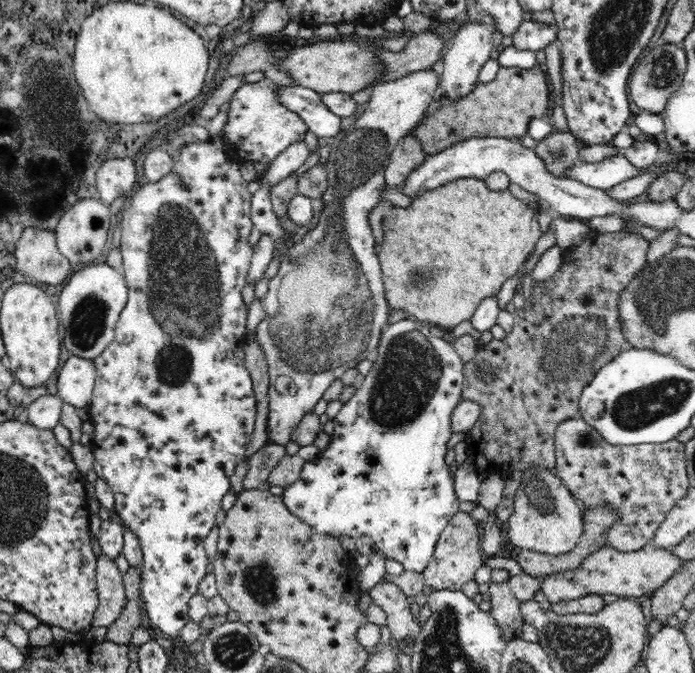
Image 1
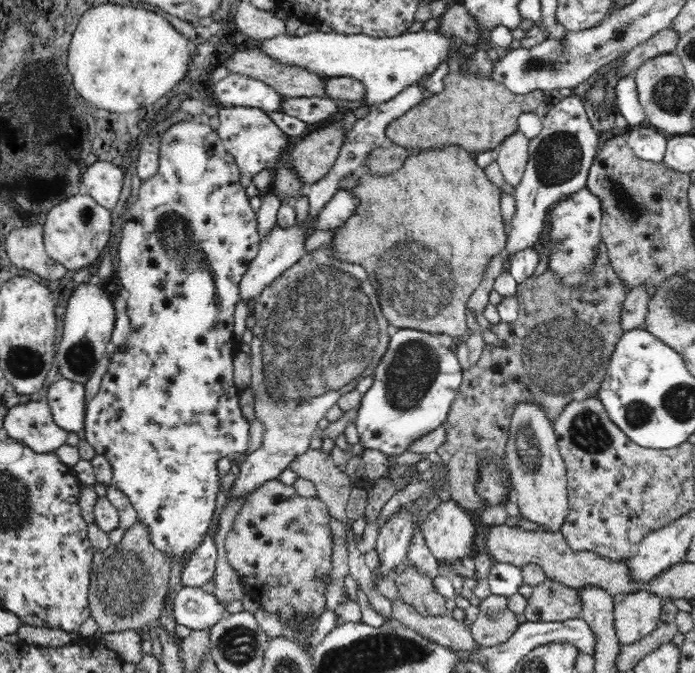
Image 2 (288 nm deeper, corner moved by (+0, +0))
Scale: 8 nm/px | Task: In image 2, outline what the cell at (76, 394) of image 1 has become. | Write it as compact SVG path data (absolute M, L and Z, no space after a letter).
M60 378L50 384L46 402L52 408L54 422L68 432L80 432L86 418L86 386L68 378Z

